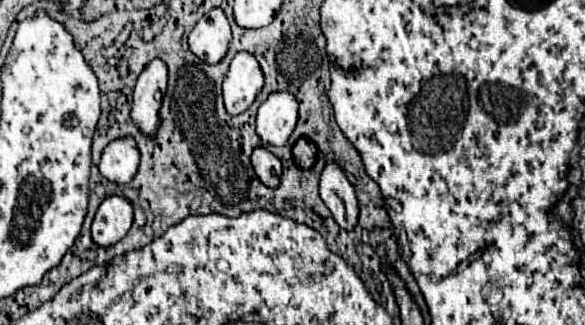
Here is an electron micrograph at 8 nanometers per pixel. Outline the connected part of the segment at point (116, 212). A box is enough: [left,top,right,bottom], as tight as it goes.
[91,197,133,247]

